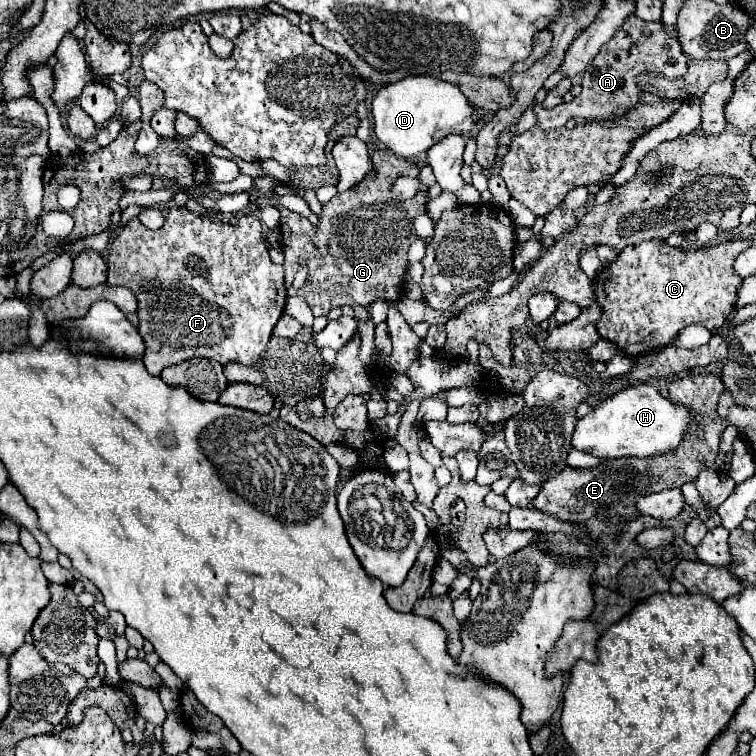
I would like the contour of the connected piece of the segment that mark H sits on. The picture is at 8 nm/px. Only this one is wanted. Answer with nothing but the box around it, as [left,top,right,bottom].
[572,383,690,459]

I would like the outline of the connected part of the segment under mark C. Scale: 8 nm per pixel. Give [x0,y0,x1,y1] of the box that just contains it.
[592,241,748,357]

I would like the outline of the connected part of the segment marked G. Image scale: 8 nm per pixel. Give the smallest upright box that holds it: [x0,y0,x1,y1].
[280,149,428,317]

